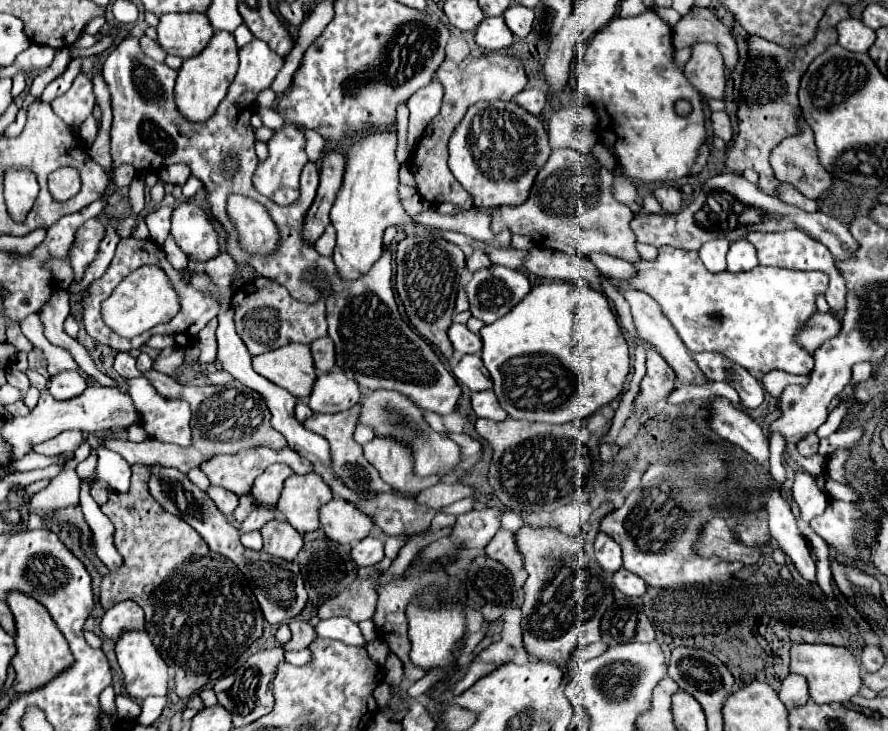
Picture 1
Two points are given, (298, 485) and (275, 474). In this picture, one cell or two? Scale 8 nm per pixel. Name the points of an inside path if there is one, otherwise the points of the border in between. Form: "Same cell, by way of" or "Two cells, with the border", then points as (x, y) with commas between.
Two cells, with the border (286, 521), (286, 517), (280, 511), (277, 511), (277, 503), (280, 499), (280, 494), (283, 490), (284, 482), (293, 473)

